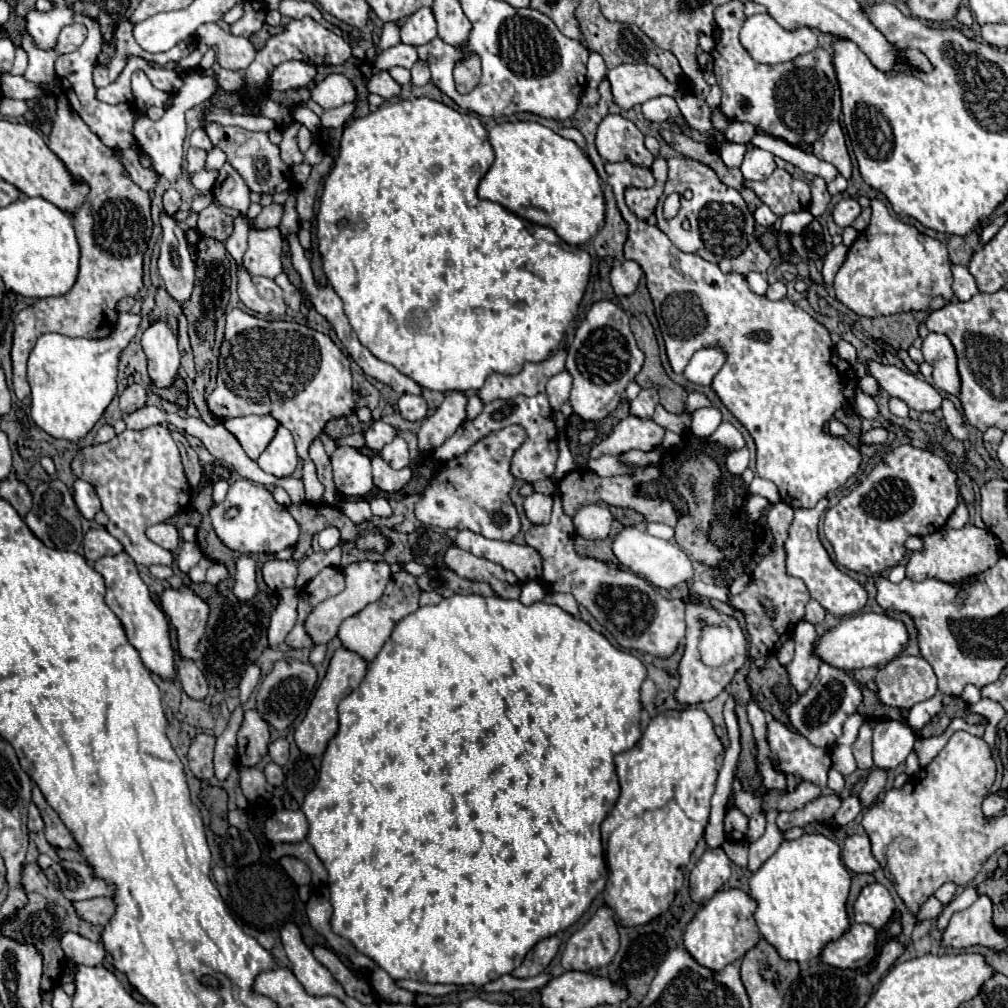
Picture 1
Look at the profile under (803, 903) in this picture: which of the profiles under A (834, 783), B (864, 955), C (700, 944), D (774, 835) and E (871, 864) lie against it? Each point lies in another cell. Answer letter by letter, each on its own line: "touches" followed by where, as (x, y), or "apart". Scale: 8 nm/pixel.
A: apart
B: touches (834, 939)
C: touches (753, 914)
D: touches (771, 855)
E: touches (843, 860)

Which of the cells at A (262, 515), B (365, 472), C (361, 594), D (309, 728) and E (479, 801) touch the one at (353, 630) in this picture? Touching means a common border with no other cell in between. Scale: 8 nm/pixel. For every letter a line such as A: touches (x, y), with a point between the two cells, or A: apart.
A: apart
B: apart
C: touches (365, 605)
D: touches (355, 652)
E: touches (392, 630)

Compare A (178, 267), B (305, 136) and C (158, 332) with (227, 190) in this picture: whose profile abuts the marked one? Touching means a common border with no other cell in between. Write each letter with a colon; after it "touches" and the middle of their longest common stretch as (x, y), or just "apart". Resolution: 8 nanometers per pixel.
A: apart
B: apart
C: apart

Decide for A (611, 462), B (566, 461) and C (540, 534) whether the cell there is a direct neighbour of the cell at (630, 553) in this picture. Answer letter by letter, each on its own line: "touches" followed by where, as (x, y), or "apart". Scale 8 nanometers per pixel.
A: apart
B: apart
C: touches (639, 576)

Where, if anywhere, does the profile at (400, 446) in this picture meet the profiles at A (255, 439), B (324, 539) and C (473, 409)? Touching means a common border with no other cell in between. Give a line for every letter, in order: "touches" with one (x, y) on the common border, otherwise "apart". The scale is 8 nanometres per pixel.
A: apart
B: apart
C: apart

